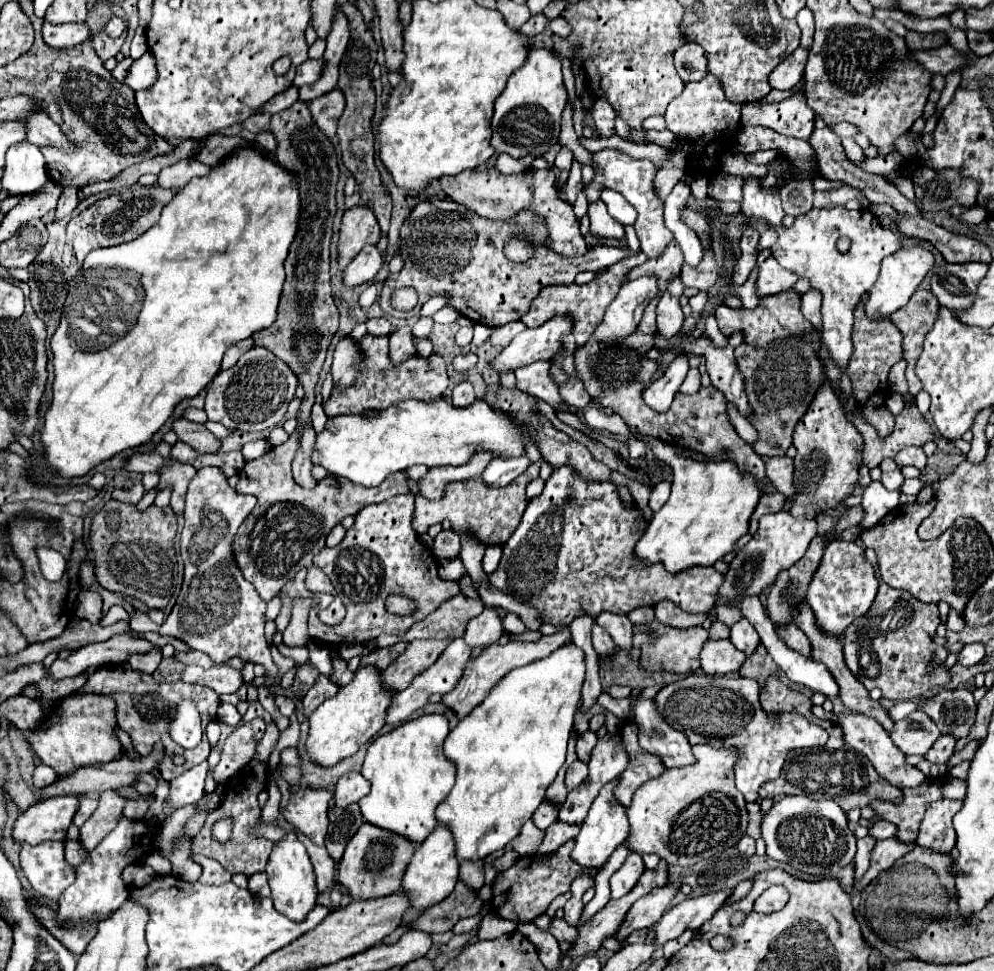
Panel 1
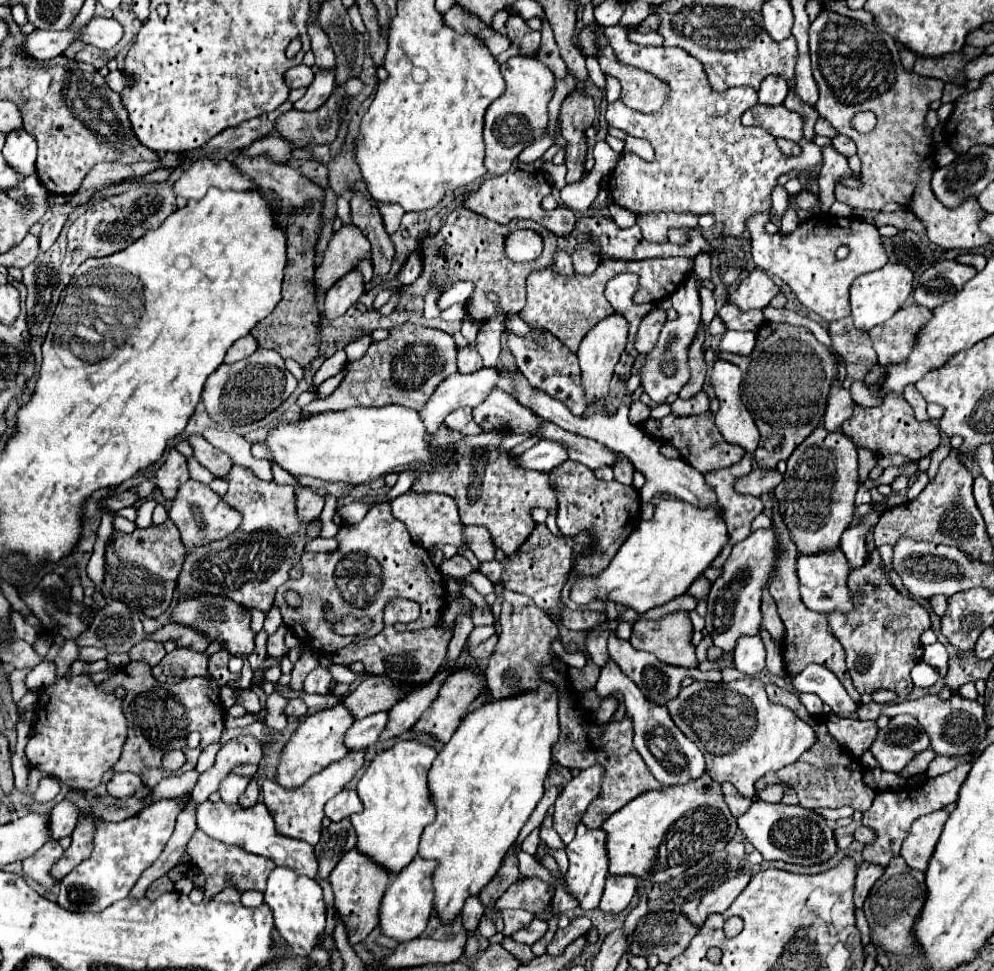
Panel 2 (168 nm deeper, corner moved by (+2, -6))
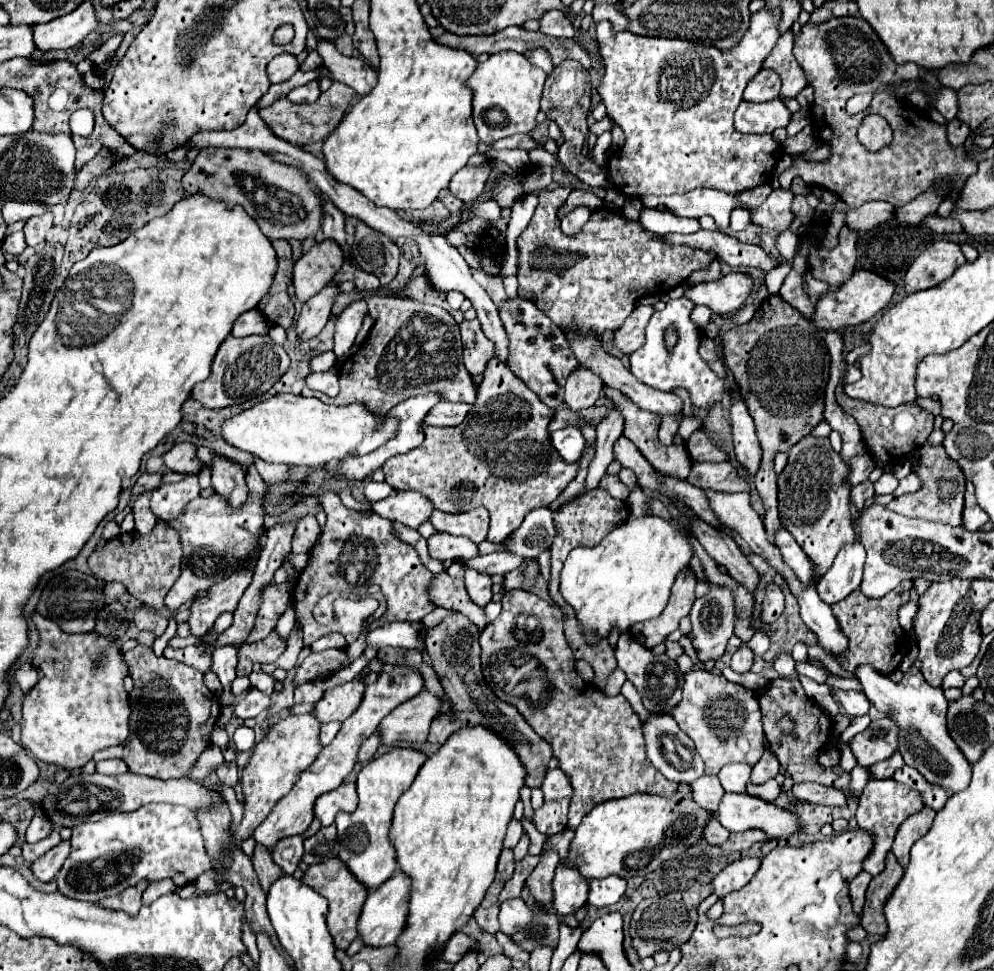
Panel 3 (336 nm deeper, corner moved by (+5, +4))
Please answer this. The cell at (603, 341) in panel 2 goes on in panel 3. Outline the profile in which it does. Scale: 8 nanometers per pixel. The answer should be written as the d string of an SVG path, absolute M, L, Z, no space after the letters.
M580 363L566 381L566 397L564 399L566 399L568 407L574 411L586 409L596 403L602 387L604 387L604 383L602 383L600 375L596 375L592 369L588 369L586 365Z

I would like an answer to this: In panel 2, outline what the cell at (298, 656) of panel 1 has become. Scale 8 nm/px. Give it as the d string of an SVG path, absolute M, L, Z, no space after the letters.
M281 625L273 635L269 635L269 639L267 639L267 653L269 655L281 659L281 655L287 653L287 647L285 647L285 641L283 641L285 633L287 633L287 625Z

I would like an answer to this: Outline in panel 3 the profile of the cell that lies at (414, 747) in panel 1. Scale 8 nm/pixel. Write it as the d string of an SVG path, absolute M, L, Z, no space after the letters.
M394 747L392 751L372 759L362 767L358 773L358 795L360 803L356 811L346 813L340 811L336 817L338 827L338 841L340 853L338 857L348 865L354 877L364 883L368 889L382 885L396 873L396 847L390 841L390 827L392 827L392 813L400 795L412 785L414 777L418 775L422 763L426 761L426 753L412 749L412 747Z

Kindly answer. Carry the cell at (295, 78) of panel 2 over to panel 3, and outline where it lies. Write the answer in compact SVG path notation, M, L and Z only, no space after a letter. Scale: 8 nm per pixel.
M282 53L278 57L274 57L268 63L268 77L272 83L284 83L288 81L296 71L300 69L300 63L296 61L294 55L290 53Z

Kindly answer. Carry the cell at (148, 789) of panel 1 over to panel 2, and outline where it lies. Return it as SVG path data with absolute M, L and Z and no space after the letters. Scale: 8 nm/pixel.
M115 773L115 775L111 777L111 781L107 783L107 791L109 791L113 797L123 799L123 797L133 795L141 785L143 785L143 783L141 783L139 775L135 775L135 773Z

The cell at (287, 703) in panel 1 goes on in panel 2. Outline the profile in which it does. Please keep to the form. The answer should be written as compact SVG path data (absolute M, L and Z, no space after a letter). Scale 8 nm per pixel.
M291 699L285 707L285 715L293 715L293 717L303 717L303 715L307 715L307 711L309 711L309 707L305 705L303 699Z

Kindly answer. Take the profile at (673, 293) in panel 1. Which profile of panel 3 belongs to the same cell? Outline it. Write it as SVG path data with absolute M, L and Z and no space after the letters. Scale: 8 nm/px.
M638 305L624 325L614 333L614 345L624 353L634 353L644 345L644 329L654 313L652 305Z

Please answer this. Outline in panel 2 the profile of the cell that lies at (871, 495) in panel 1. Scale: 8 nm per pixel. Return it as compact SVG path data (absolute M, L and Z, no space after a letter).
M869 513L865 515L859 525L849 527L843 537L841 537L841 551L847 557L847 563L851 569L859 569L863 567L863 563L867 561L867 549L865 549L865 537L867 537L867 529L873 527L877 523L879 515L877 513Z

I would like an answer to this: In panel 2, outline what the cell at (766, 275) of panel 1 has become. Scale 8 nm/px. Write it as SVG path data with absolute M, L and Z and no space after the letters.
M755 269L749 273L747 279L739 283L739 287L727 295L725 301L733 303L741 311L751 311L751 309L763 309L769 305L769 301L779 293L779 287L771 281L771 277Z

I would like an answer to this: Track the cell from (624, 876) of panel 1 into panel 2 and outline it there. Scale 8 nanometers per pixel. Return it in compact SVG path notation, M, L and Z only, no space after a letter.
M633 875L609 877L605 883L605 891L603 891L599 909L609 911L609 913L625 911L627 905L631 903L631 897L635 895L635 889L637 889L637 879Z

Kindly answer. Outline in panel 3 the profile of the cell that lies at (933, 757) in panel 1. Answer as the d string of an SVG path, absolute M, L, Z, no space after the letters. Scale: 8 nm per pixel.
M894 753L894 755L888 757L886 761L880 761L880 763L876 763L874 767L870 767L870 771L872 771L872 775L874 775L876 779L886 779L886 777L892 777L894 771L900 769L902 765L904 765L902 755L900 755L900 753Z

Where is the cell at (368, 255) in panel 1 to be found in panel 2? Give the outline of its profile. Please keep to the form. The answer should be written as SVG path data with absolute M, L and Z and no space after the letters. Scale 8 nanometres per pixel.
M351 271L343 279L339 279L325 295L325 307L323 307L321 323L341 317L351 305L355 305L359 301L363 291L365 291L365 285L363 285L359 271Z

